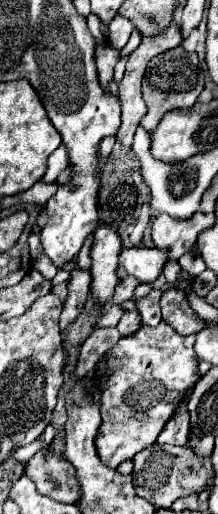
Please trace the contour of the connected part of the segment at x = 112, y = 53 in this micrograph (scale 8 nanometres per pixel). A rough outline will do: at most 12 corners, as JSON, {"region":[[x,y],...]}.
{"region":[[96,44],[100,86],[108,92],[120,50]]}

